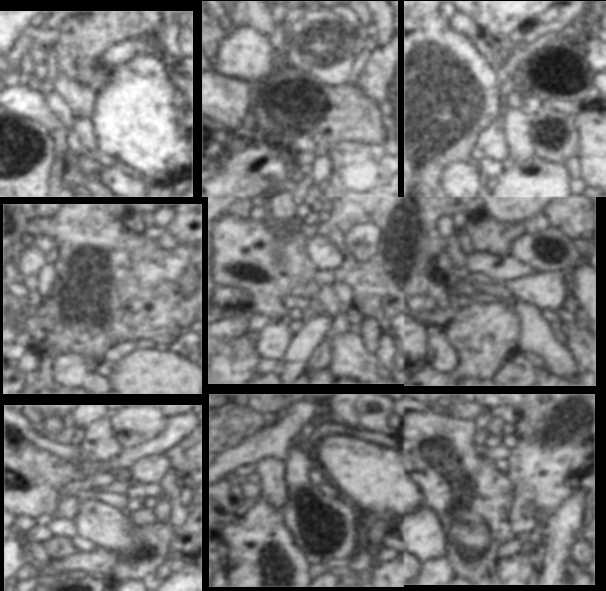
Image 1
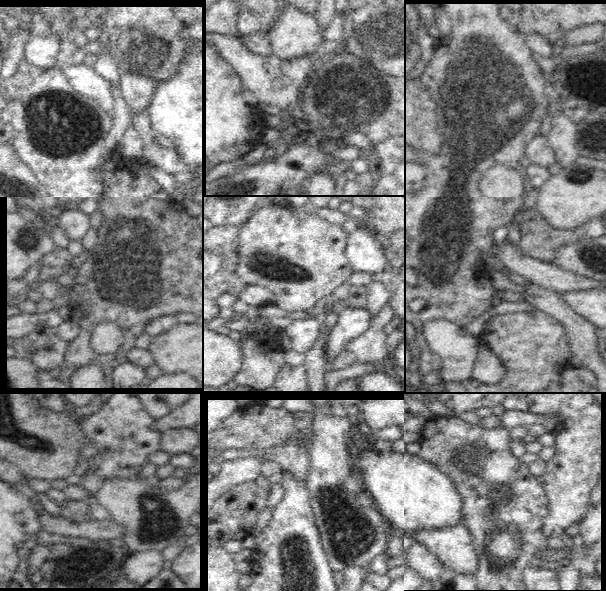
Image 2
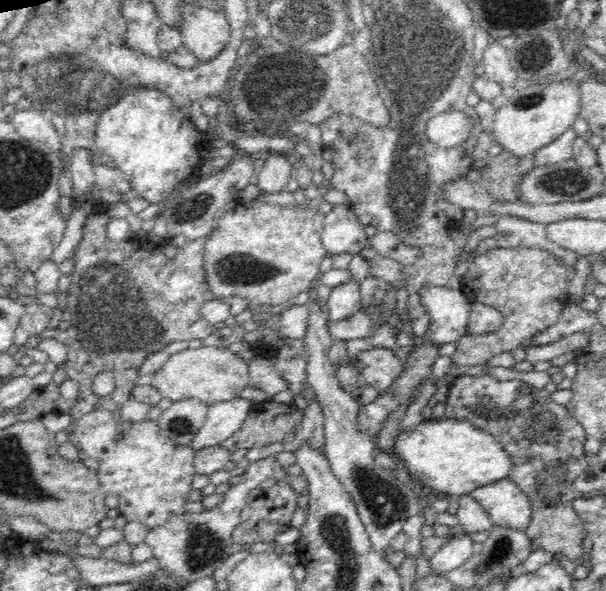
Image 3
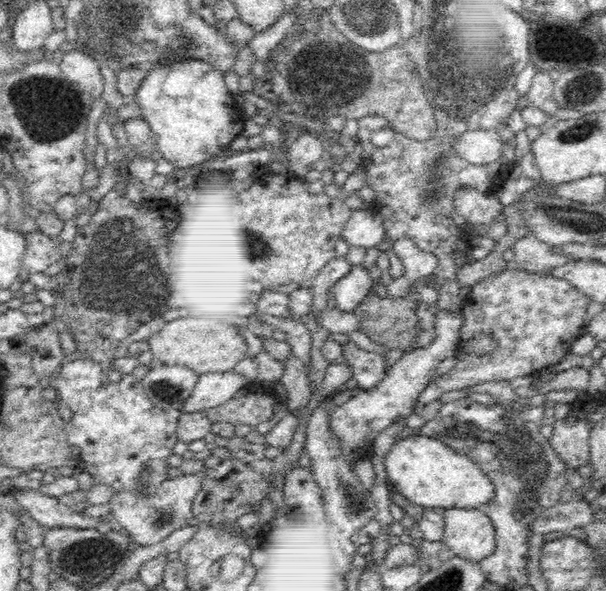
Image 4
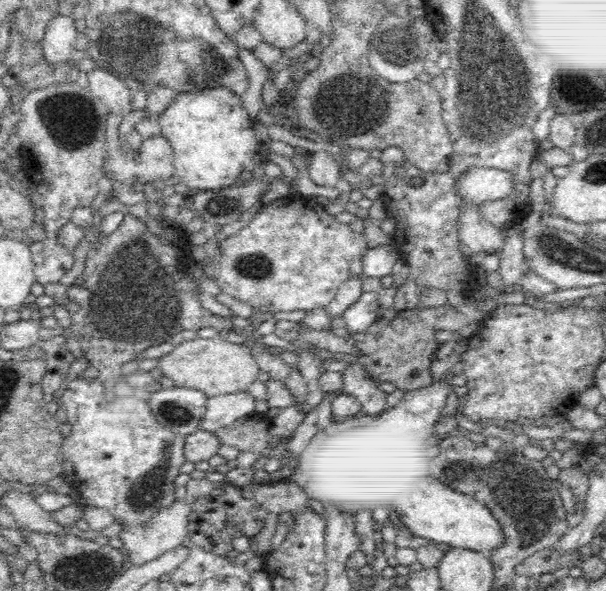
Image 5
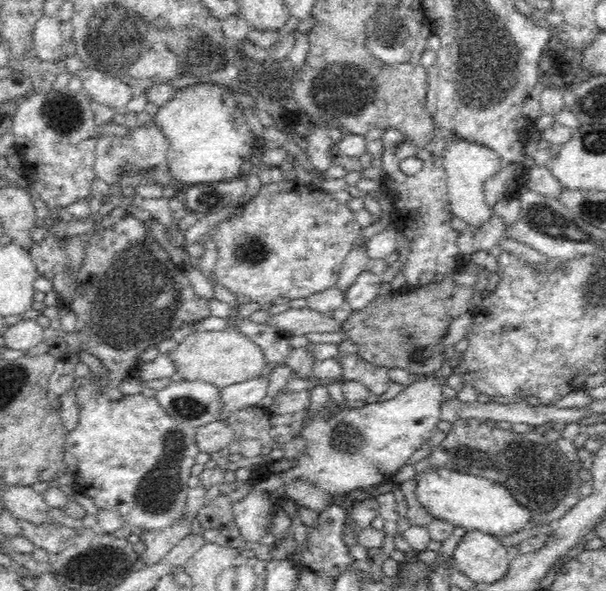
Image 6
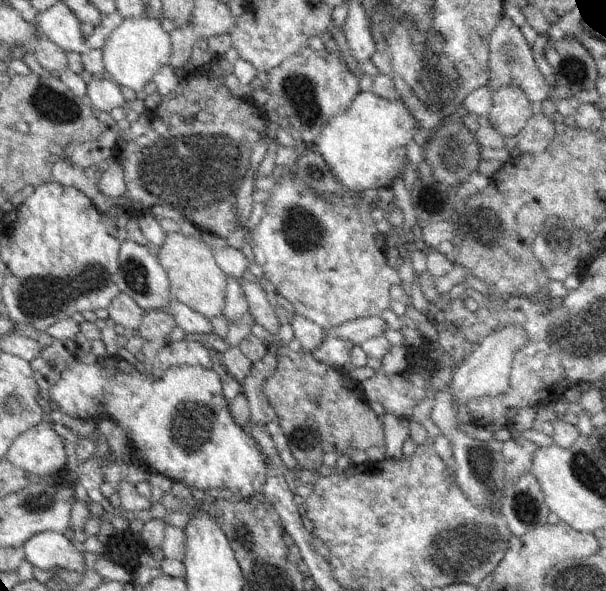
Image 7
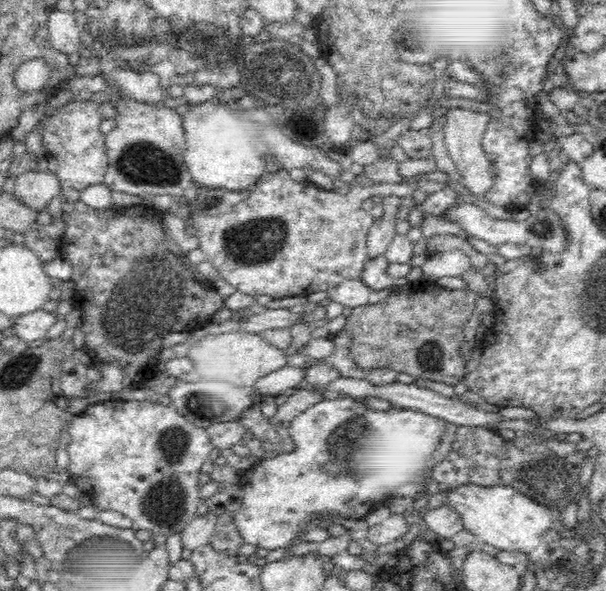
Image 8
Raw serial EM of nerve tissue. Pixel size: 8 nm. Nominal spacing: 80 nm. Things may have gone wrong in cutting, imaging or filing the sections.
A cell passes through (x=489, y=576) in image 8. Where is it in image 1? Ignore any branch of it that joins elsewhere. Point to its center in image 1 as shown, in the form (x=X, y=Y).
(x=422, y=535)

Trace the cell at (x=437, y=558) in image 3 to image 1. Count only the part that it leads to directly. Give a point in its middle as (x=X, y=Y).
(x=395, y=576)

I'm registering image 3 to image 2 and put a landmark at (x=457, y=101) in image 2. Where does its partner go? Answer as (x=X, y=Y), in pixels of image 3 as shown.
(x=387, y=57)

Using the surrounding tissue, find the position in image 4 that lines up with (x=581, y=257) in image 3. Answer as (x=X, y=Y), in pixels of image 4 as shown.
(x=588, y=297)

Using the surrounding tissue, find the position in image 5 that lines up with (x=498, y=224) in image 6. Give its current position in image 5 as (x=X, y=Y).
(x=501, y=249)

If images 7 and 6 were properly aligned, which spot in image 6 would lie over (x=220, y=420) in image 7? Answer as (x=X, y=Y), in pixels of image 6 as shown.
(x=361, y=418)

